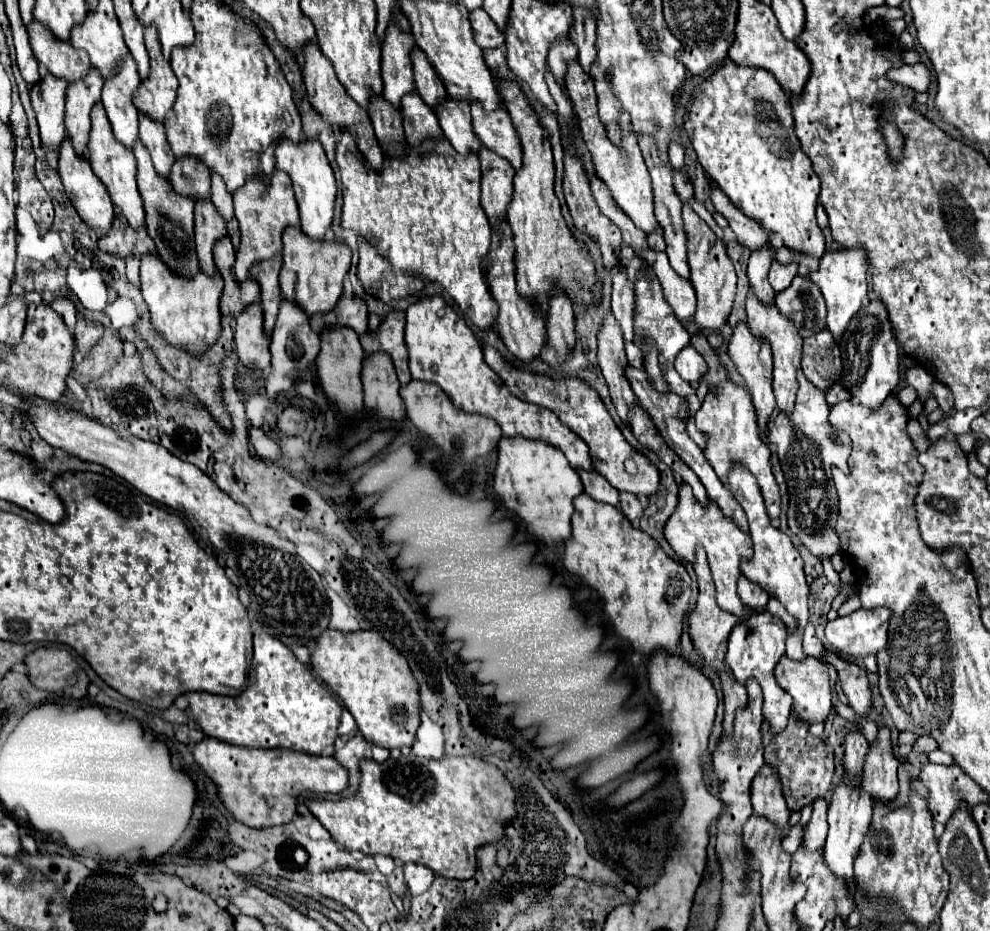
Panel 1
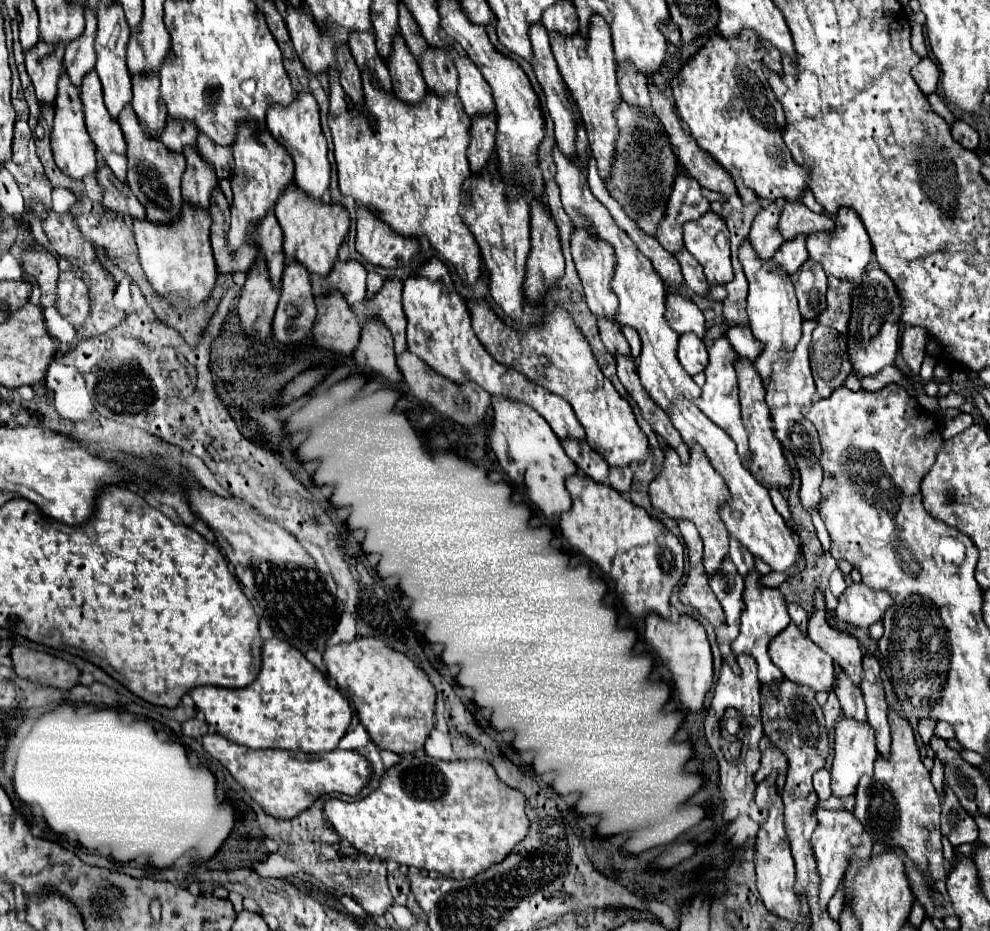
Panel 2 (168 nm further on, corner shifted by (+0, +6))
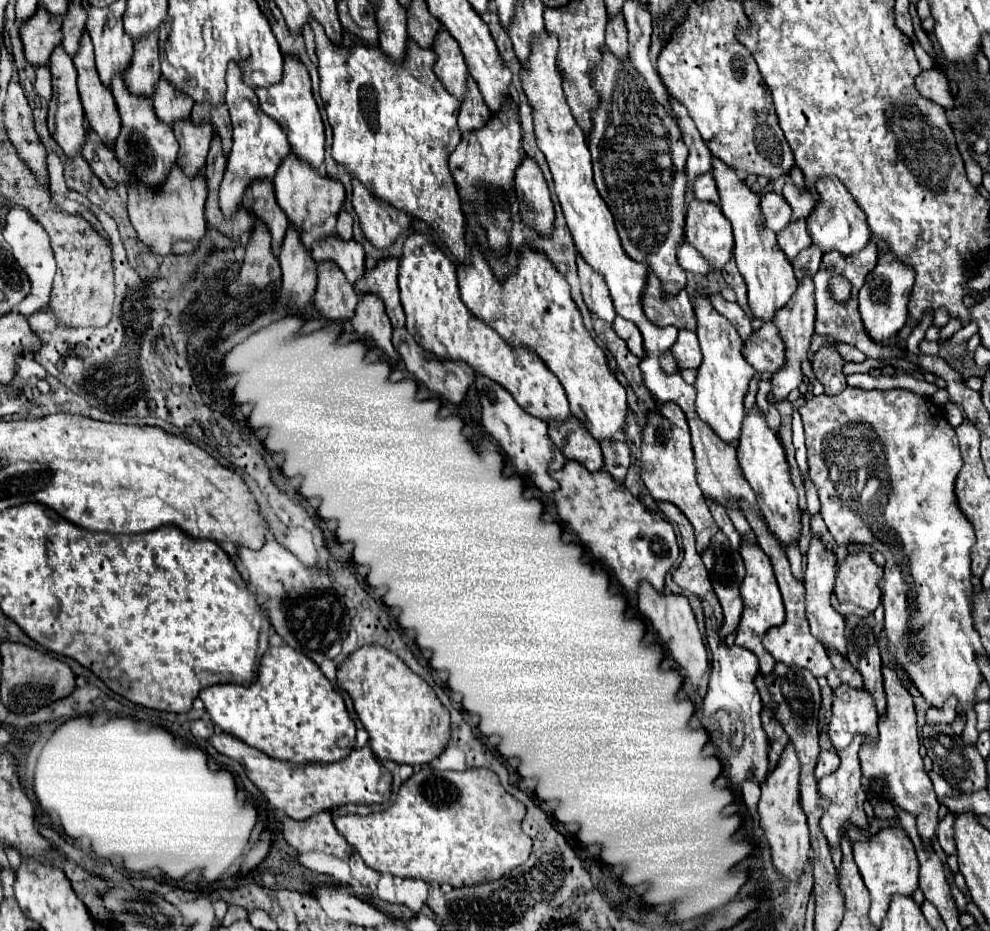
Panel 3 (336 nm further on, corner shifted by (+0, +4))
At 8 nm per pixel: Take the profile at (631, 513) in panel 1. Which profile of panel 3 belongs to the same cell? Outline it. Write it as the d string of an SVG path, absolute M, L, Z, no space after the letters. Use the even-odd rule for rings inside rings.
M621 440L603 442L601 448L603 448L603 458L605 458L603 470L607 470L615 482L623 484L629 470L629 448Z

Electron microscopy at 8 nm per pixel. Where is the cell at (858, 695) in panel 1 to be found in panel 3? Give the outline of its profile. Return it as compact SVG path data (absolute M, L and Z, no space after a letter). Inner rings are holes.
M819 538L811 540L809 552L807 552L807 570L805 570L805 590L807 590L807 620L811 626L811 634L817 636L817 640L825 648L835 648L843 658L847 658L847 640L845 640L845 620L839 612L831 608L829 596L833 590L833 574L835 574L837 558L831 550L827 550Z

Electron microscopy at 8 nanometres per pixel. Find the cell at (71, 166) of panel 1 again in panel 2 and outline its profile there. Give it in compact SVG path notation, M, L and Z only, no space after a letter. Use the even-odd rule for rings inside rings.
M63 72L59 78L59 92L55 98L55 122L53 122L53 130L51 130L51 148L53 148L53 156L55 156L57 166L65 174L69 174L71 178L83 180L87 174L95 174L95 170L97 170L95 144L85 130L79 88L73 86L67 72Z

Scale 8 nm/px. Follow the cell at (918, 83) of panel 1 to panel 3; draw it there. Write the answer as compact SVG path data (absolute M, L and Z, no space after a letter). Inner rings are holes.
M937 68L923 70L915 78L915 86L917 86L917 92L923 98L929 98L931 102L935 102L935 104L939 104L943 108L953 106L953 98L949 94L949 84L947 84L947 78L945 78L945 74L941 70L937 70Z

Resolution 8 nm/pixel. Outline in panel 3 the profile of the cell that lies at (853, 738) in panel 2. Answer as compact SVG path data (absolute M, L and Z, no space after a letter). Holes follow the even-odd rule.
M839 686L833 698L833 714L829 722L829 736L833 748L845 750L849 742L857 736L869 736L877 742L877 710L873 698L867 690L853 690L849 686Z

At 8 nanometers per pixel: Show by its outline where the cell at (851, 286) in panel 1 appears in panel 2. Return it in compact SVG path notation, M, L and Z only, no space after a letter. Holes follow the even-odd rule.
M839 208L835 216L835 228L831 232L815 232L807 236L807 250L809 250L809 258L817 260L827 274L843 278L843 280L853 280L855 284L861 282L861 274L871 260L869 234L861 218L857 216L857 212L851 208Z

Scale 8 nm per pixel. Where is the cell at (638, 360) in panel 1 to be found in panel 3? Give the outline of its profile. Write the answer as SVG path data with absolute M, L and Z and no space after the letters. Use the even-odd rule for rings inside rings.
M621 316L615 318L613 322L613 330L617 332L619 338L623 338L627 344L629 344L629 350L637 356L637 358L643 358L645 356L645 350L643 350L643 338L641 338L641 332L637 330L637 326Z

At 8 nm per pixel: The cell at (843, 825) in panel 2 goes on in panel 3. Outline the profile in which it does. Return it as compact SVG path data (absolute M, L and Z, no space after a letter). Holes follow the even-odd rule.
M861 736L853 738L853 742L849 744L849 748L845 748L839 758L841 758L841 764L837 768L837 772L833 772L831 776L827 778L821 778L819 780L819 794L821 798L825 798L829 804L827 804L827 810L825 810L825 816L821 818L821 830L829 842L831 848L837 848L841 844L841 838L843 838L843 832L845 832L845 822L851 822L855 820L855 826L859 830L865 830L869 826L869 820L863 812L863 800L865 800L865 794L861 790L861 766L859 766L859 748L861 748Z

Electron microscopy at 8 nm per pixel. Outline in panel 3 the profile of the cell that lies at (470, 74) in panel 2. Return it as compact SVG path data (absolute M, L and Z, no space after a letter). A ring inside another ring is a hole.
M441 28L433 50L437 54L435 74L439 76L439 80L455 98L459 100L465 98L465 86L467 86L469 72L467 72L467 64L459 50L457 40L451 38L451 34L445 28Z

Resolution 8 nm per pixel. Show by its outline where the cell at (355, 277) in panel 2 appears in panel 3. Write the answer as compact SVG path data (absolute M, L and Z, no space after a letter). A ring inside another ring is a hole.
M333 236L333 238L321 240L319 244L315 242L311 248L311 256L317 264L321 262L337 264L351 284L361 280L361 276L365 274L365 252L363 252L363 246L357 244L355 240L343 242L341 238Z

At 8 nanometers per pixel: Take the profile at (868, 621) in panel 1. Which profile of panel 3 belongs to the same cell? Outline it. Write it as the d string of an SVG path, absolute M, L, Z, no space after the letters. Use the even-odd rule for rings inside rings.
M867 552L847 554L839 564L839 578L835 584L835 588L839 588L839 602L853 602L867 612L875 612L881 602L881 578L883 568L877 566Z

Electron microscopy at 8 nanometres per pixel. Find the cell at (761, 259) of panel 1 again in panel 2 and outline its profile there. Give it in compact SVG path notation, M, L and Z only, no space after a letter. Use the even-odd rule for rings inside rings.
M775 202L761 208L759 214L753 220L749 240L751 240L753 248L755 248L755 252L763 260L773 258L773 254L777 252L777 248L783 242L783 236L781 236L779 228L777 228L777 222L779 222L779 210L777 210Z

